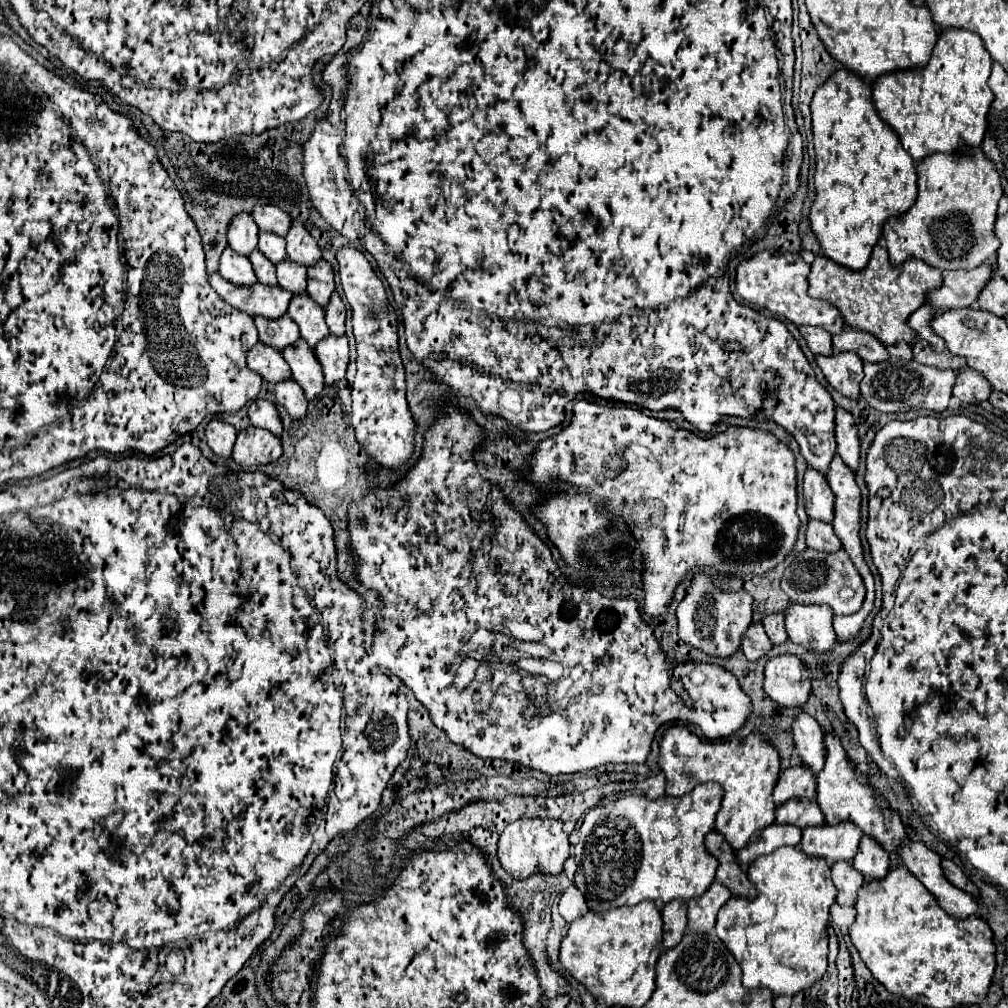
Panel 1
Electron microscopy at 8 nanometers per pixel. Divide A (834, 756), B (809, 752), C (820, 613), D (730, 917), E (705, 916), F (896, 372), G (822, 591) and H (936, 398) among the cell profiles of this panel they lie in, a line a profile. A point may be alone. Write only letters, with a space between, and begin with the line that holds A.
A
B
C
D
E
F H
G

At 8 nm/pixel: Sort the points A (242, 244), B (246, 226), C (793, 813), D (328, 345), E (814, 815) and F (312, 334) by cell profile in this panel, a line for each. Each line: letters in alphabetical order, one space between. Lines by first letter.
A B
C E
D
F

